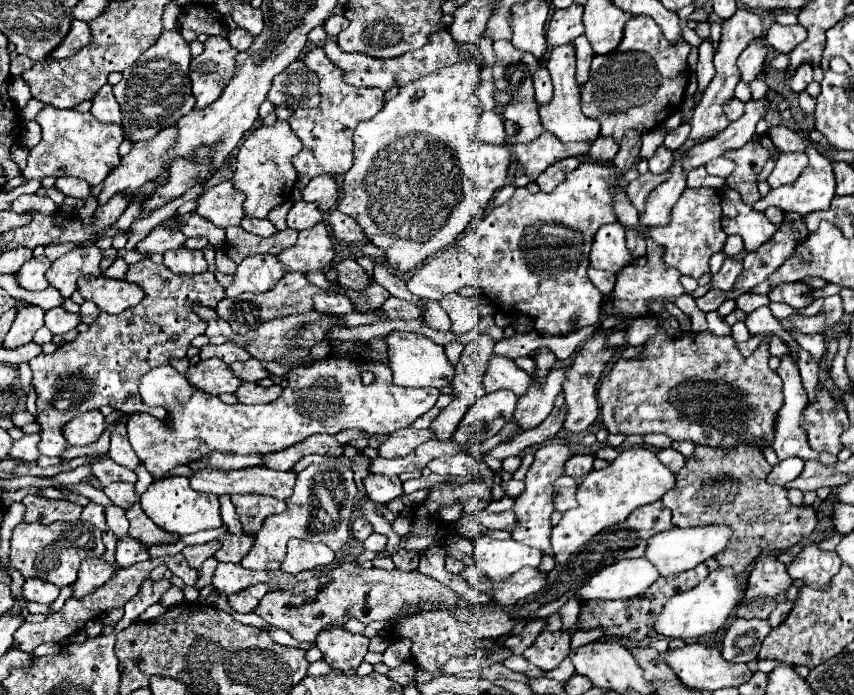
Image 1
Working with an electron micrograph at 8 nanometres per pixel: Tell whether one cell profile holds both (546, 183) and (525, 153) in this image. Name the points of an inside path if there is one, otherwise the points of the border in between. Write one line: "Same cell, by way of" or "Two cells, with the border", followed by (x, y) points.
Two cells, with the border (535, 182), (555, 162), (569, 156), (576, 156)

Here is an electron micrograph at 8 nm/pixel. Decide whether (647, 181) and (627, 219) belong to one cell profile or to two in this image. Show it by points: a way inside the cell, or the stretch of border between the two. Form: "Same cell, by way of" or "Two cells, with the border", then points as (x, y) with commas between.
Two cells, with the border (624, 188), (626, 191), (626, 195), (628, 196), (628, 199), (631, 201), (631, 204), (636, 208), (639, 218)

